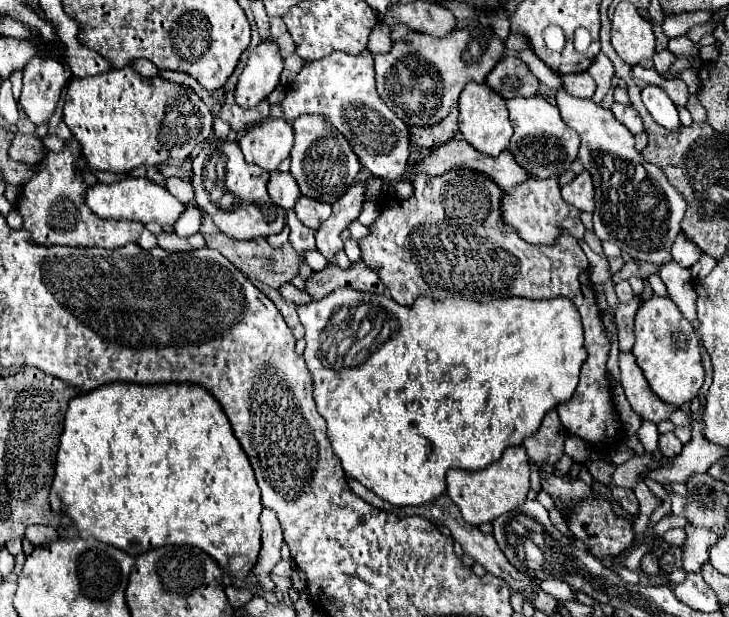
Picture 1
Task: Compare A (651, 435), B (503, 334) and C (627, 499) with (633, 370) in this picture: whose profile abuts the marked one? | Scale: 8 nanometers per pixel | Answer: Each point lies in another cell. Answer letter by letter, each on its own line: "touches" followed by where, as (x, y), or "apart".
A: touches (649, 420)
B: apart
C: apart

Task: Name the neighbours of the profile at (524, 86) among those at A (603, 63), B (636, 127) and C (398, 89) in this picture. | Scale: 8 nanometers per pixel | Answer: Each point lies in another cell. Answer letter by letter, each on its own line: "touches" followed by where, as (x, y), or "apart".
A: apart
B: apart
C: touches (492, 69)

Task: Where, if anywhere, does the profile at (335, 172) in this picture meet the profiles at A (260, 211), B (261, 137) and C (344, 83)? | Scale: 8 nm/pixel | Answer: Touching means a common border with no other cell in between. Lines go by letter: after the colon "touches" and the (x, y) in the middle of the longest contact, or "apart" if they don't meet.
A: apart
B: touches (293, 140)
C: touches (333, 129)

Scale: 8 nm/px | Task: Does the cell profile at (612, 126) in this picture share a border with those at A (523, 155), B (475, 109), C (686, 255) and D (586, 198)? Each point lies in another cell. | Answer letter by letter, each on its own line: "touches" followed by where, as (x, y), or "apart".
A: touches (570, 128)
B: apart
C: touches (673, 244)
D: touches (593, 188)

